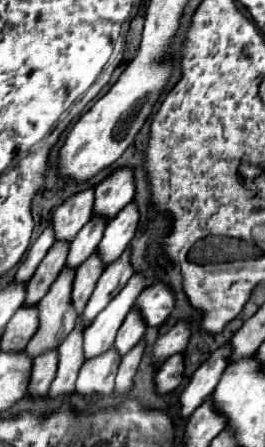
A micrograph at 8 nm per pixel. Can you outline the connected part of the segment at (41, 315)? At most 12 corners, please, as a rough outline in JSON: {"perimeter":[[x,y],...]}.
{"perimeter":[[72,269],[38,303],[38,331],[24,353],[54,351],[76,325]]}

